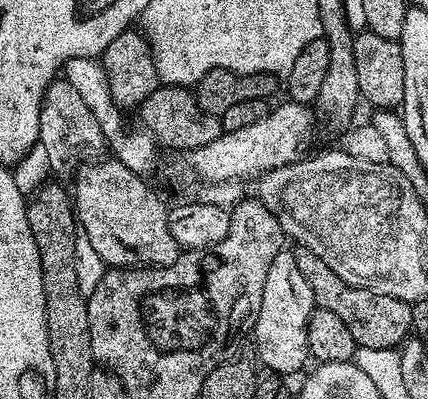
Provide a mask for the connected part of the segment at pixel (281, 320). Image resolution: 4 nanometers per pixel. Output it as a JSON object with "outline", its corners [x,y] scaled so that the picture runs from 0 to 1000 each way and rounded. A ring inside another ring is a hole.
{"outline":[[[659,624],[624,674],[610,762],[589,812],[591,850],[600,857],[596,890],[612,922],[631,920],[631,932],[668,945],[666,940],[699,927],[710,915],[713,900],[724,897],[717,815],[734,774],[727,714],[717,714],[708,684],[699,684],[699,664],[689,664],[685,629]]]}

